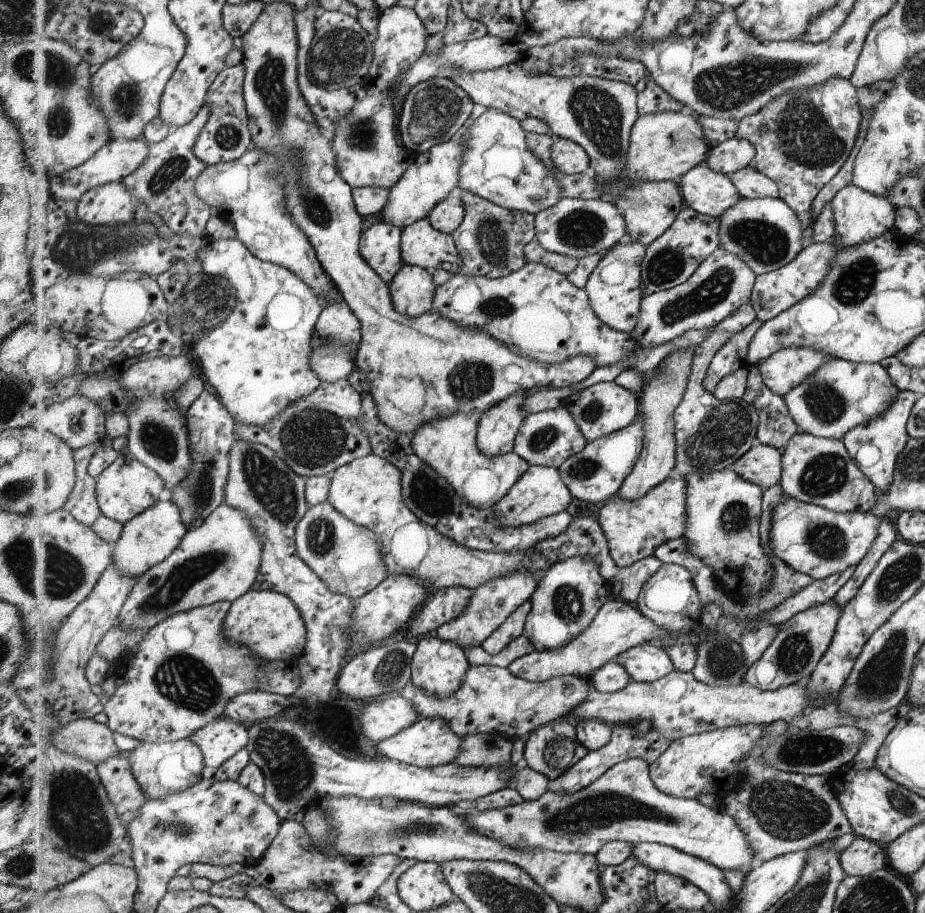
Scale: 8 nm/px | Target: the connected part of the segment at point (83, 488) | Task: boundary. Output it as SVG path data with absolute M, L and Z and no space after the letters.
M106 438L103 442L74 451L78 481L64 508L70 511L79 522L89 527L99 520L102 510L98 501L98 480L90 474L88 468L95 452L105 441L113 444L112 439Z

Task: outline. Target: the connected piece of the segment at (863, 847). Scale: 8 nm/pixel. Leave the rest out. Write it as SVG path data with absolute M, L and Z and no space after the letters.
M858 837L841 856L847 875L865 876L877 872L886 865L885 855L877 842Z

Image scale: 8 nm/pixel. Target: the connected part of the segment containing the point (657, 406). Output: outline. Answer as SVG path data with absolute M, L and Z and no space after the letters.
M683 348L673 354L669 354L659 366L659 374L650 376L646 380L645 388L640 393L640 415L645 420L645 448L635 464L633 472L626 478L619 496L623 500L633 502L643 498L645 494L667 481L671 476L671 470L676 468L678 442L676 438L675 413L686 396L691 372L695 366L695 348Z

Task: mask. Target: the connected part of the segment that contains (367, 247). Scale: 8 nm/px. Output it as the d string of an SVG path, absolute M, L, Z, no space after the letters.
M383 220L371 225L363 234L361 254L375 272L390 284L404 265L402 228Z

